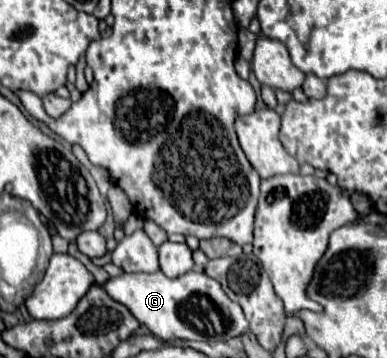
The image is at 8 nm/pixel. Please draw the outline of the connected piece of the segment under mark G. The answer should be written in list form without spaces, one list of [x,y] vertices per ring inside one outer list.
[[[188,271],[176,279],[156,273],[124,273],[102,285],[108,295],[130,309],[130,313],[164,341],[232,341],[248,331],[242,307],[232,301],[218,281],[204,271]]]

